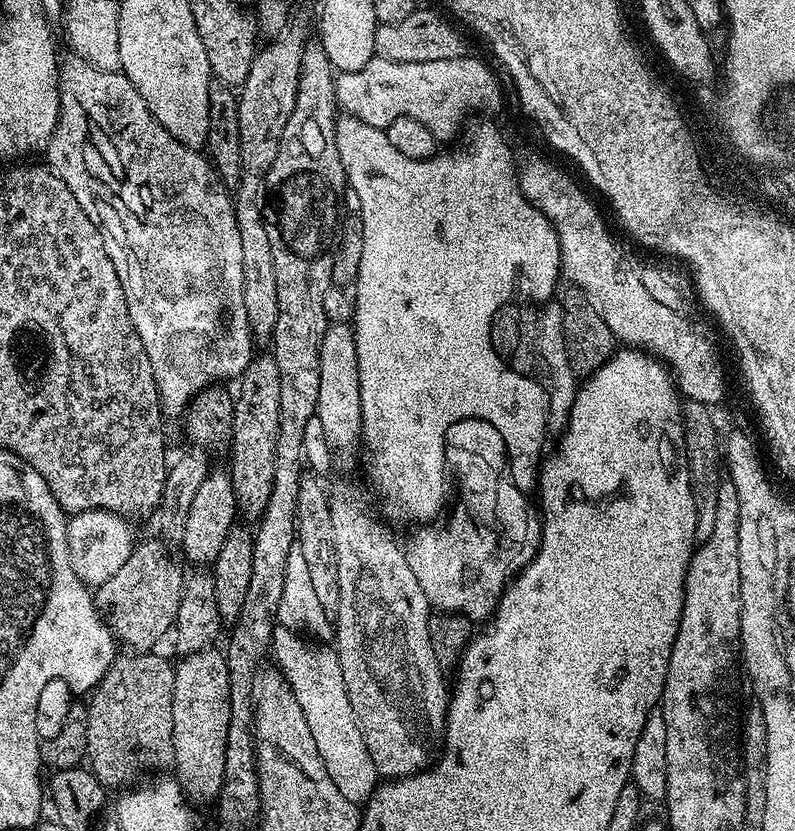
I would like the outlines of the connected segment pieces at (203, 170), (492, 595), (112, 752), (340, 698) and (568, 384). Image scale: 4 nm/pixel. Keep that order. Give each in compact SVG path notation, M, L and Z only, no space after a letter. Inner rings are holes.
M68 54L68 57L59 61L60 69L60 121L56 123L54 134L48 140L46 155L47 163L53 172L70 186L74 198L86 210L86 214L98 226L102 238L106 242L106 250L114 262L114 270L118 270L118 278L122 282L122 290L126 298L126 306L130 310L130 318L134 322L134 330L138 330L138 338L142 338L142 346L146 350L146 358L150 358L152 373L156 379L156 388L160 391L160 407L163 415L185 415L189 401L199 396L209 386L217 382L235 381L244 375L246 366L252 361L254 355L254 337L248 319L246 318L246 306L244 305L244 275L242 274L242 238L236 225L236 209L233 201L228 200L212 188L212 176L214 180L214 168L209 157L203 151L189 148L187 144L178 142L161 126L154 114L146 106L142 94L131 82L126 79L124 73L107 72L90 66L82 57Z
M457 510L445 524L441 522L428 522L420 528L408 544L403 545L404 557L414 570L414 578L418 578L418 586L422 586L422 594L426 594L429 609L437 613L456 613L467 616L472 622L484 622L496 611L496 604L504 589L512 583L513 570L508 565L509 557L501 544L494 542L492 536L478 531L471 516L463 510Z
M155 651L117 655L100 683L91 689L92 701L86 704L86 764L105 789L123 789L139 772L175 765L172 707L176 669L173 661L156 655Z
M279 626L272 630L270 652L274 660L276 656L275 663L284 673L294 698L298 698L302 714L306 714L310 734L314 734L314 746L318 746L318 754L322 754L322 762L334 786L338 786L342 798L363 805L378 787L378 773L370 758L370 750L366 750L354 706L350 706L350 694L346 694L339 652L327 643L313 642L301 633Z
M552 302L545 306L541 312L519 312L513 306L505 307L497 312L495 320L492 322L492 347L505 361L510 362L511 367L523 376L529 376L531 380L536 380L538 386L542 386L542 390L548 399L548 421L553 430L563 429L568 423L568 415L574 406L574 398L576 397L576 389L578 387L578 377L572 371L570 366L570 358L566 350L566 342L564 341L564 331L562 330L562 310L559 303ZM554 350L560 356L557 360L554 357Z

